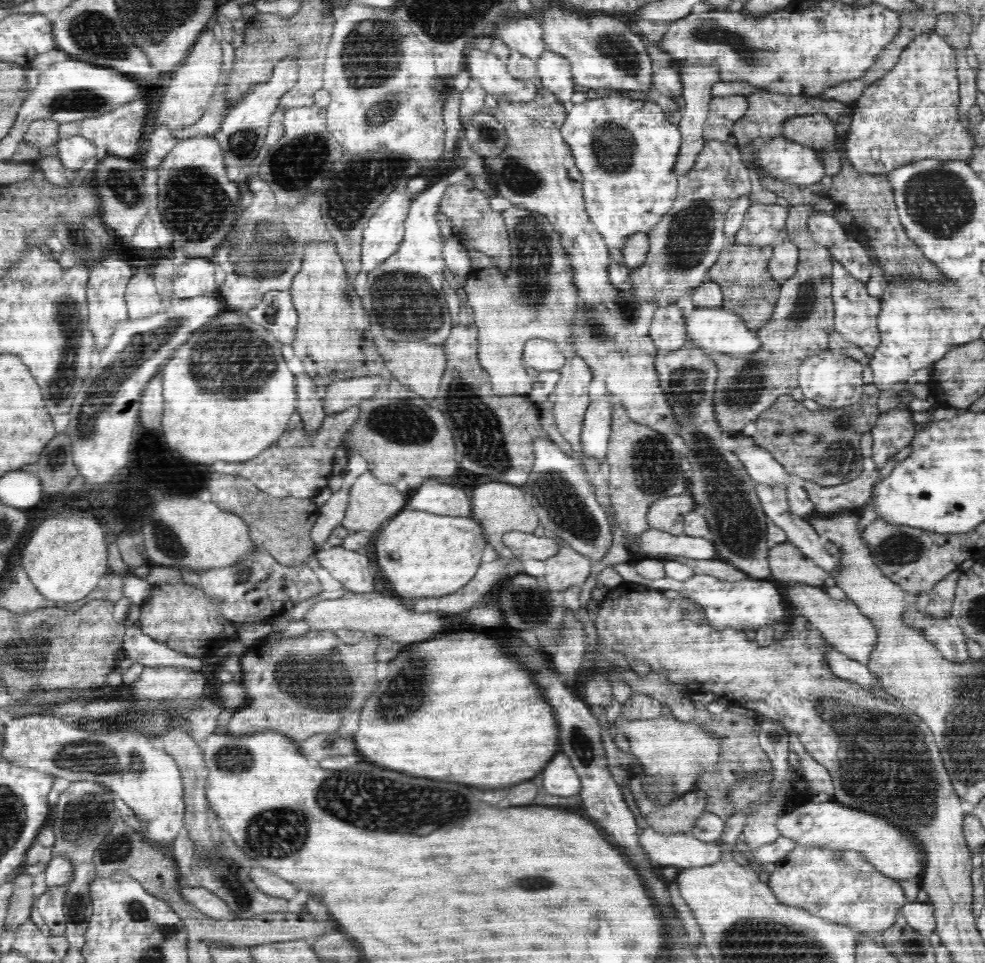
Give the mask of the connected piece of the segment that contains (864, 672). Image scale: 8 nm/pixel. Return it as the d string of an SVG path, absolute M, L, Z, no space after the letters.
M837 650L828 652L828 663L832 667L833 673L838 675L838 678L857 682L860 686L867 689L872 688L872 686L874 688L881 687L878 675L872 673L867 665L848 658L848 656Z

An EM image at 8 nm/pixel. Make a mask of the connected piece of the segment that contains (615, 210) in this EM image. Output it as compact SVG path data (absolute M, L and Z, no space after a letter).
M608 96L590 100L589 97L582 103L574 104L561 127L564 142L570 146L576 166L584 176L586 212L590 214L596 230L606 238L608 248L622 248L626 236L648 232L672 208L678 196L676 164L681 149L681 130L668 122L664 111L655 101L638 98L640 96L636 96L636 100Z

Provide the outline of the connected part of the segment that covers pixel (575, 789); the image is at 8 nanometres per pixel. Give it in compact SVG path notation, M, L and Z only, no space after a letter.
M558 754L542 772L544 792L554 796L574 796L581 790L581 780L568 756Z

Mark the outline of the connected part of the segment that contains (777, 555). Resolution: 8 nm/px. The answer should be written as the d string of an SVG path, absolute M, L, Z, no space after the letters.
M790 542L769 547L768 562L775 580L787 585L824 587L829 574Z

